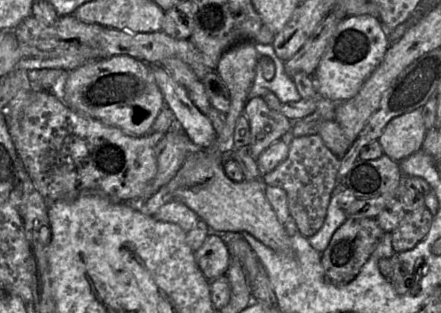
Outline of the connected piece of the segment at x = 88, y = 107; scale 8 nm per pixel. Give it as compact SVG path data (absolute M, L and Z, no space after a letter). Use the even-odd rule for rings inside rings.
M114 55L86 63L65 74L61 99L71 109L140 137L165 105L152 66L129 55Z

